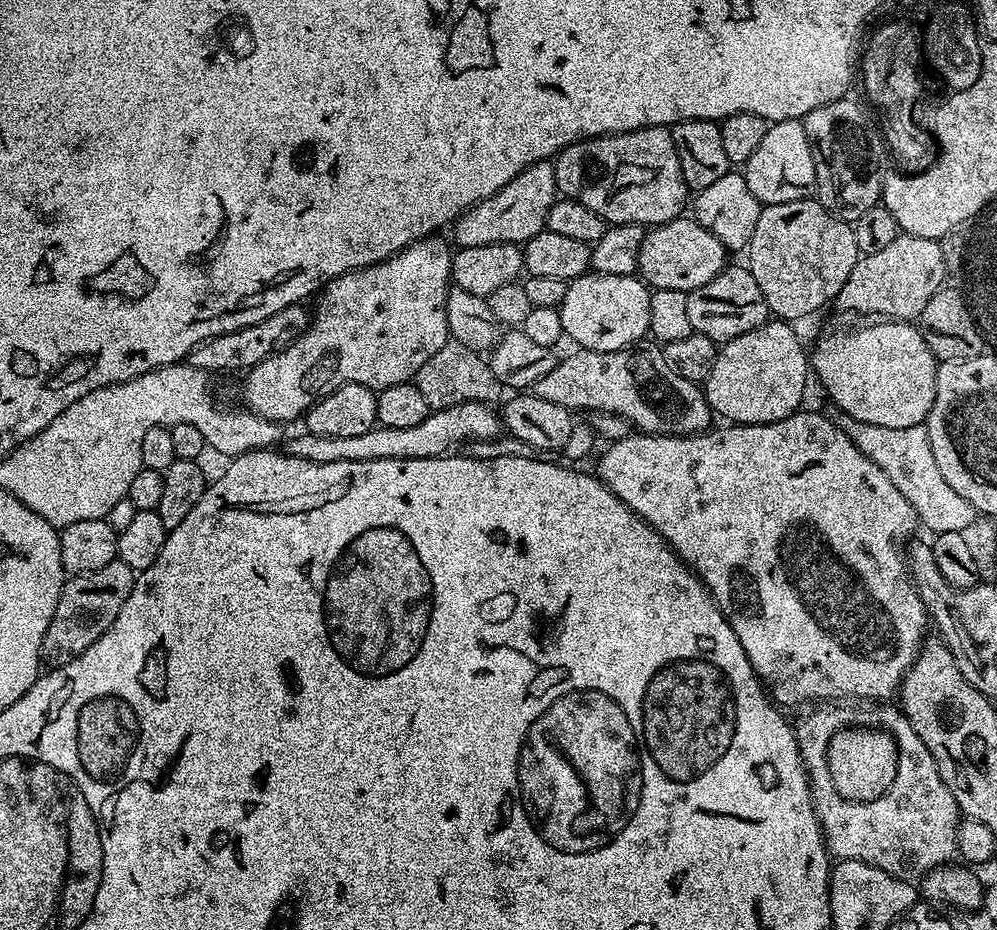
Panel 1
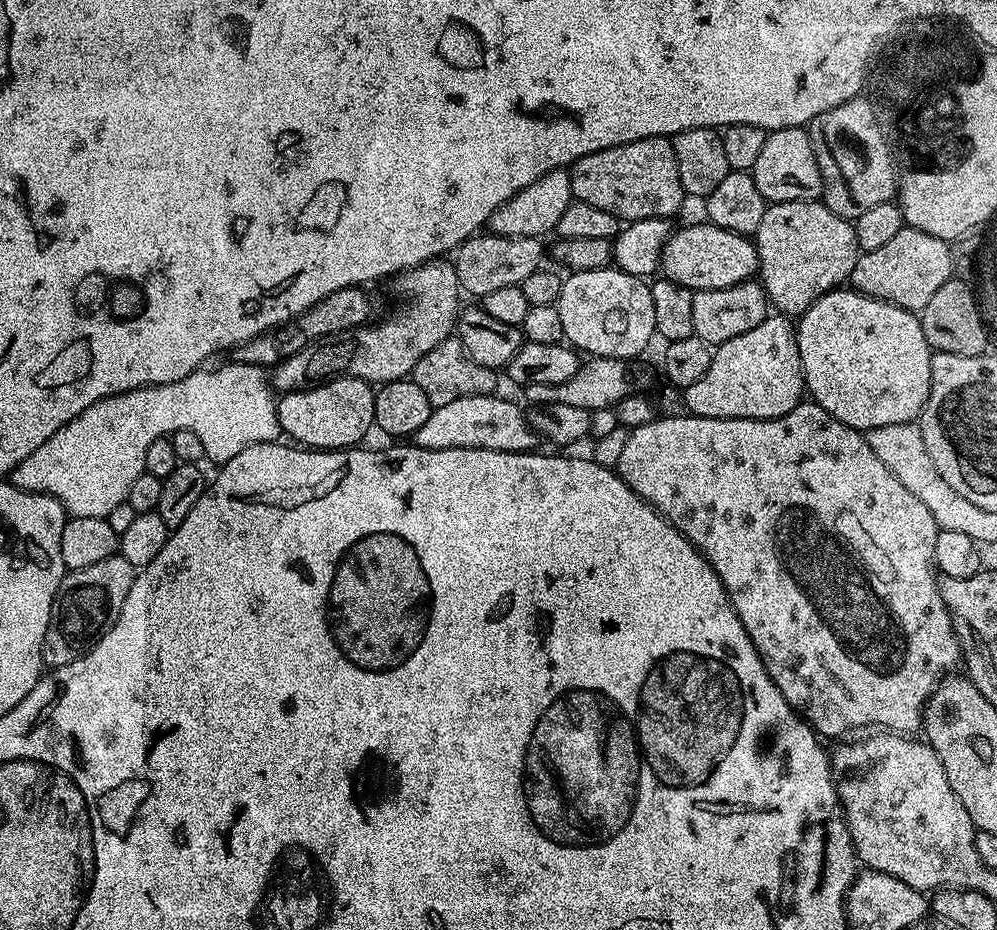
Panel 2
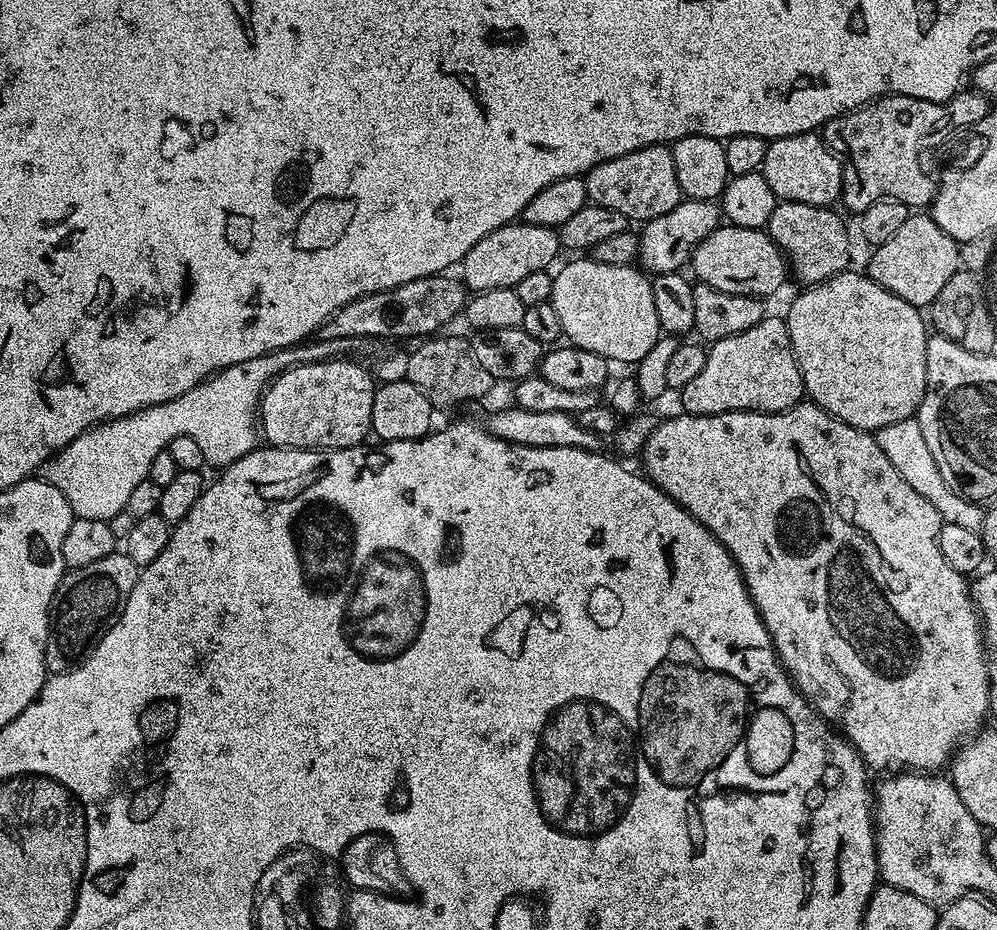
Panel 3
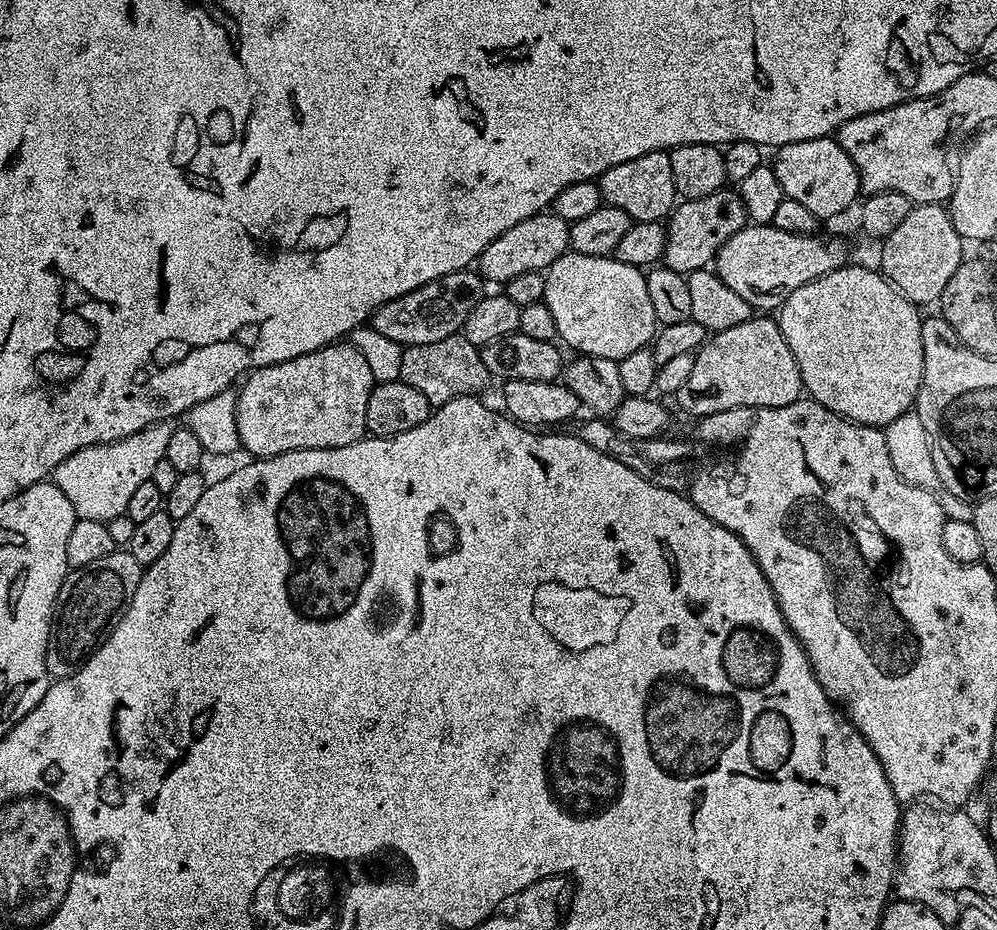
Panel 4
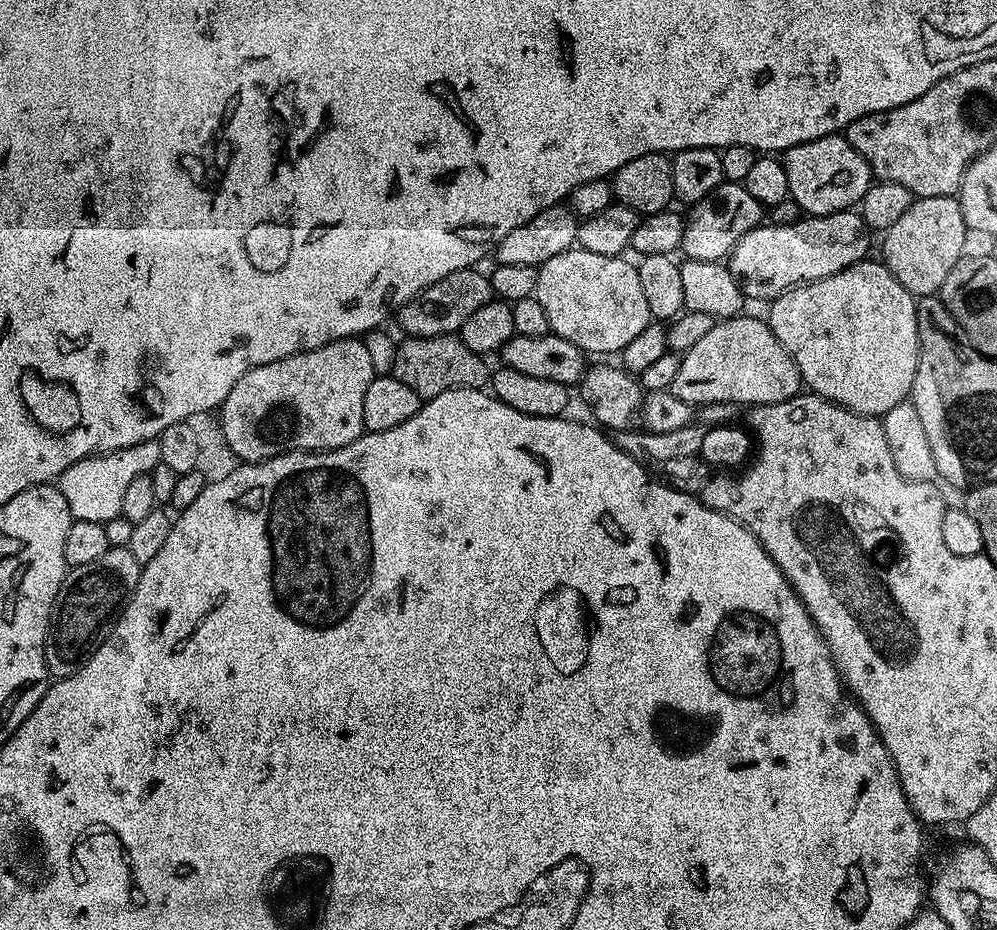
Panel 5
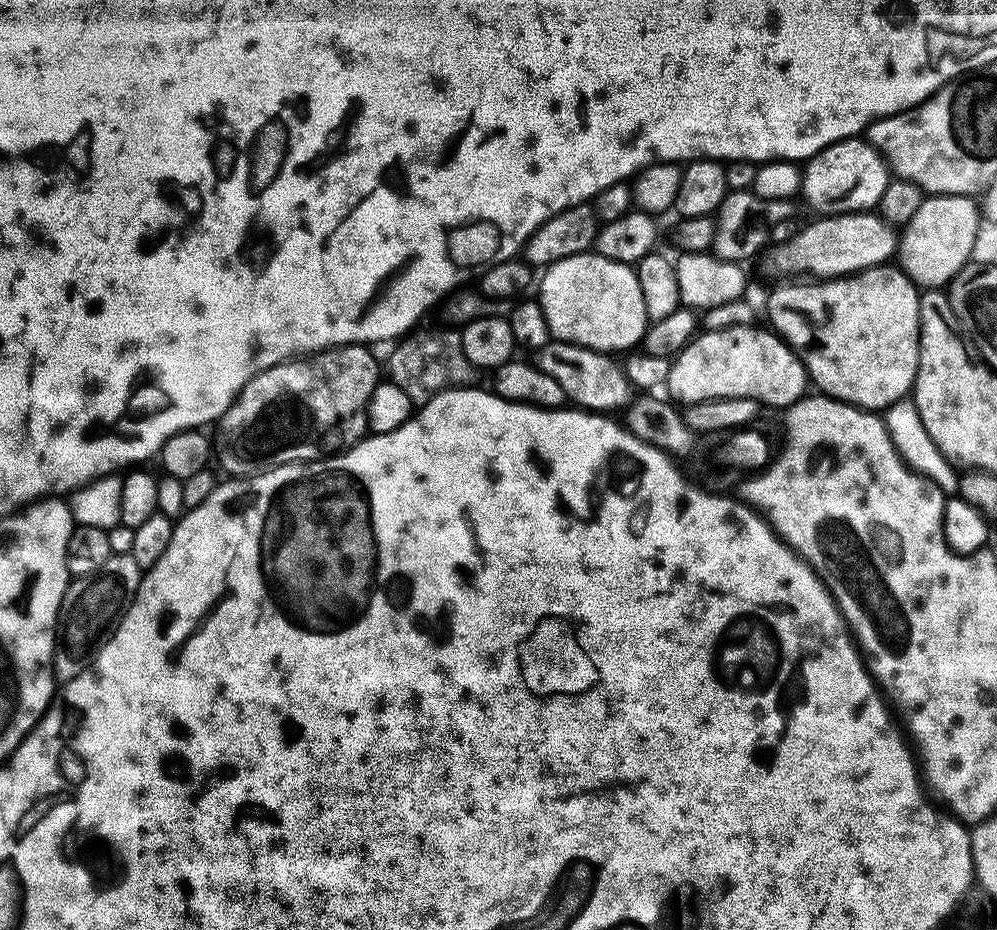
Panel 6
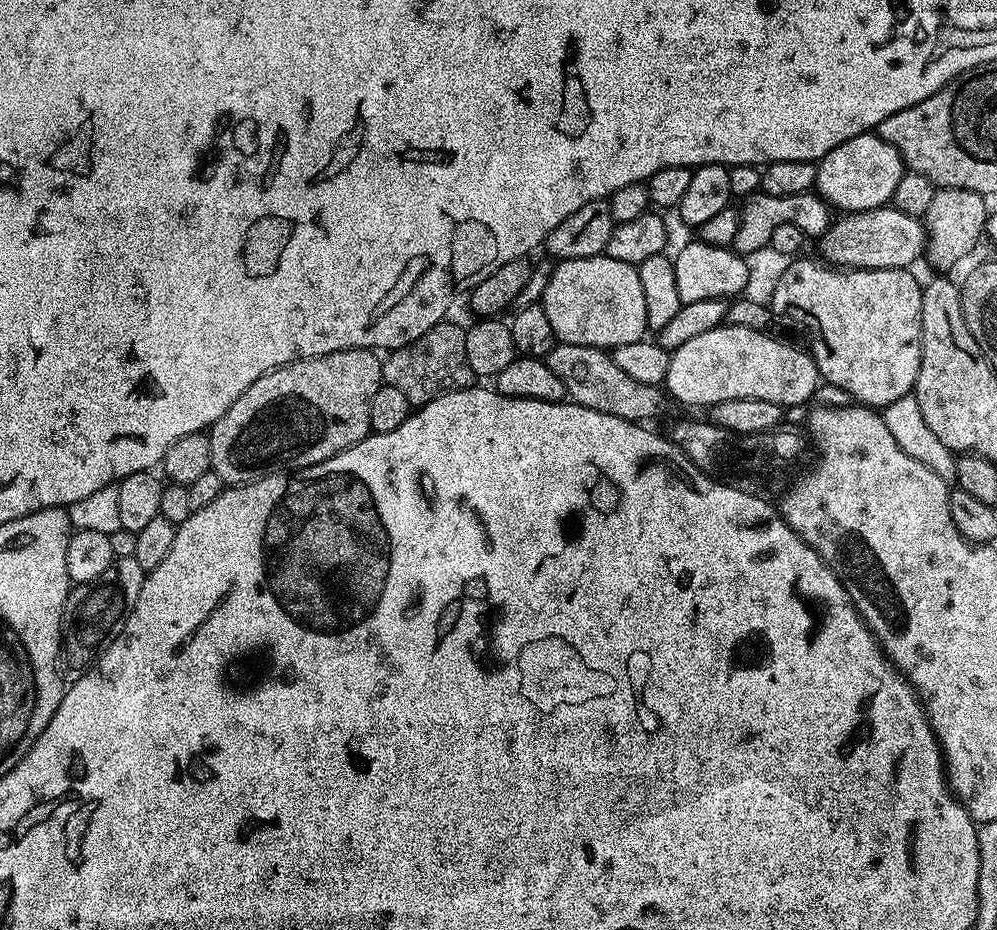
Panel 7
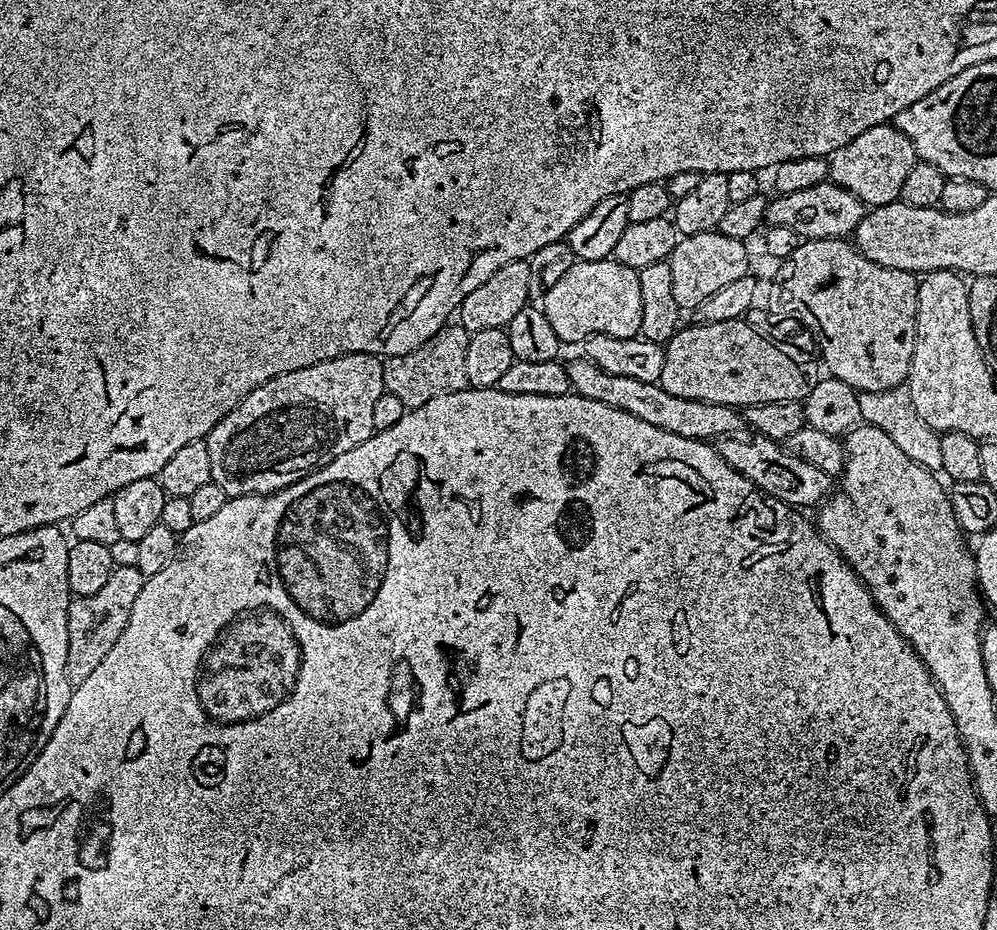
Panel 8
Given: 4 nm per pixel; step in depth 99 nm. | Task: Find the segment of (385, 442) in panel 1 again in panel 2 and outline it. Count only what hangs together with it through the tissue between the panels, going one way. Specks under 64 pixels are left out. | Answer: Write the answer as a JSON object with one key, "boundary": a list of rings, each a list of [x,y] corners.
{"boundary":[[[500,394],[467,396],[433,408],[429,420],[415,432],[414,444],[426,450],[451,448],[481,448],[499,452],[534,452],[542,444],[542,437],[532,428],[528,412],[512,400],[503,400]]]}

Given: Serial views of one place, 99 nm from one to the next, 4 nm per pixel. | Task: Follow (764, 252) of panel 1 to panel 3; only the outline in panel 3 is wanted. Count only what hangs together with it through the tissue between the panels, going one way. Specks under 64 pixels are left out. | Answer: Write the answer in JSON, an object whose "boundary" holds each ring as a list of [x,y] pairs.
{"boundary":[[[786,200],[777,203],[774,214],[770,214],[766,225],[767,234],[783,250],[791,275],[797,276],[801,285],[821,284],[823,280],[829,280],[849,267],[848,232],[839,214],[832,211],[836,210]]]}

